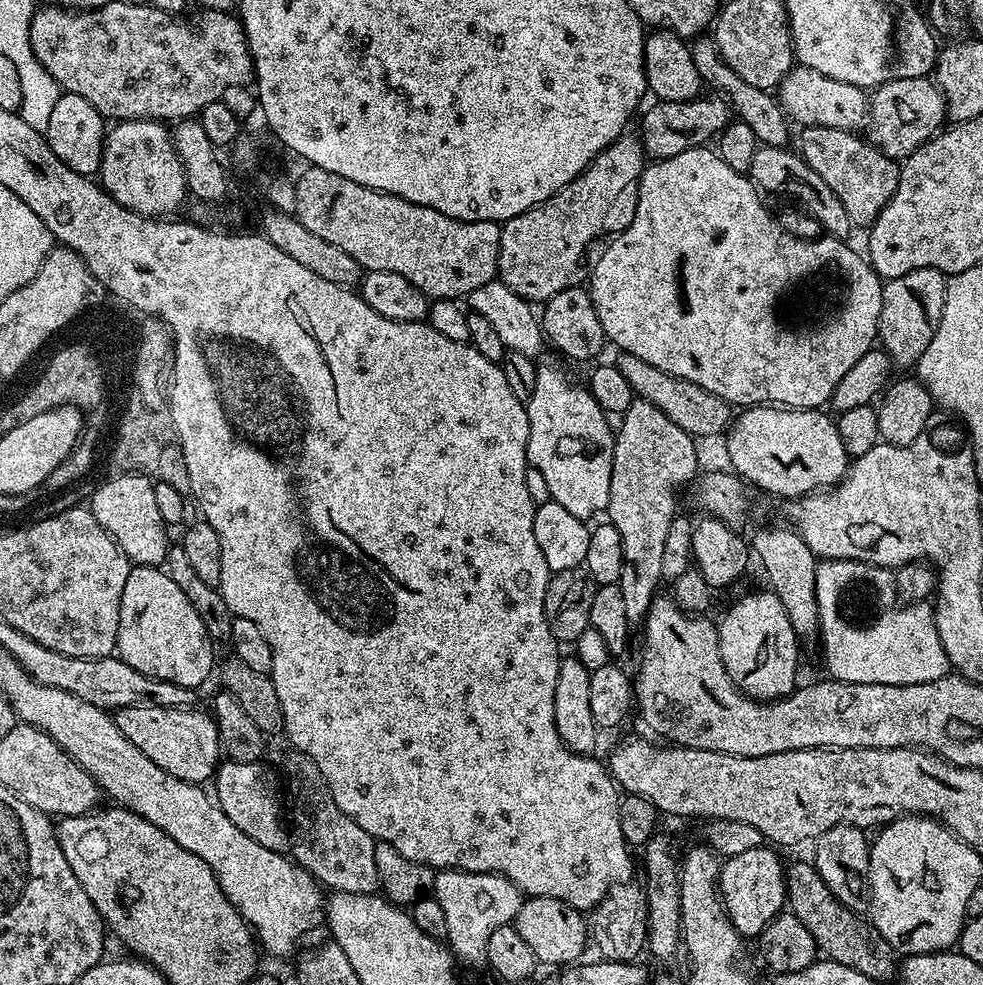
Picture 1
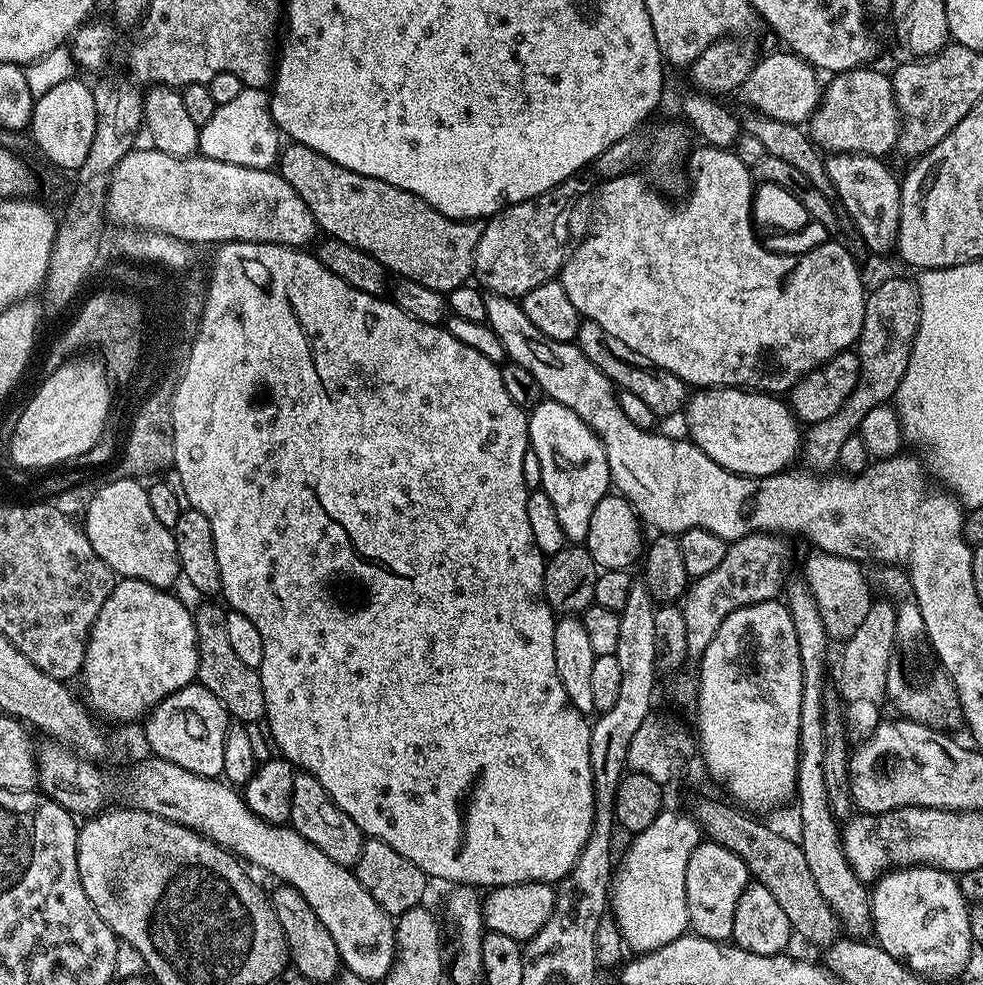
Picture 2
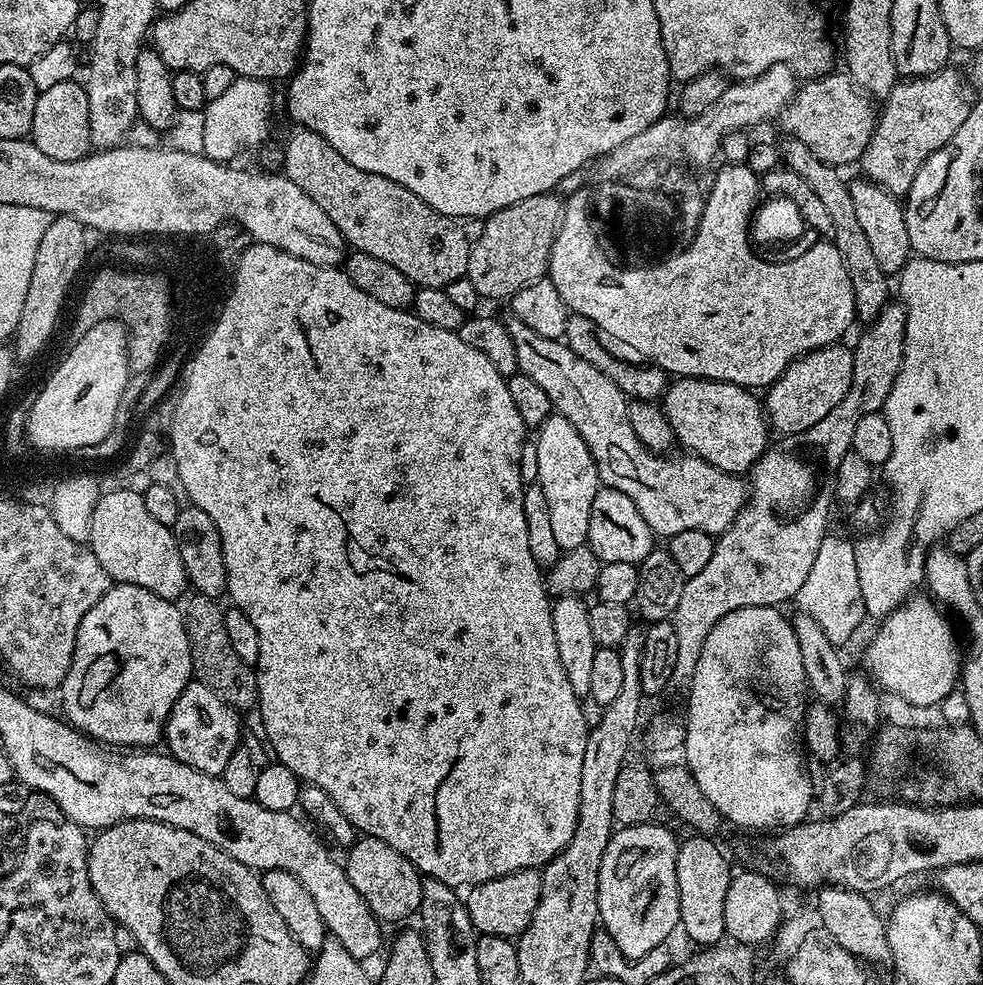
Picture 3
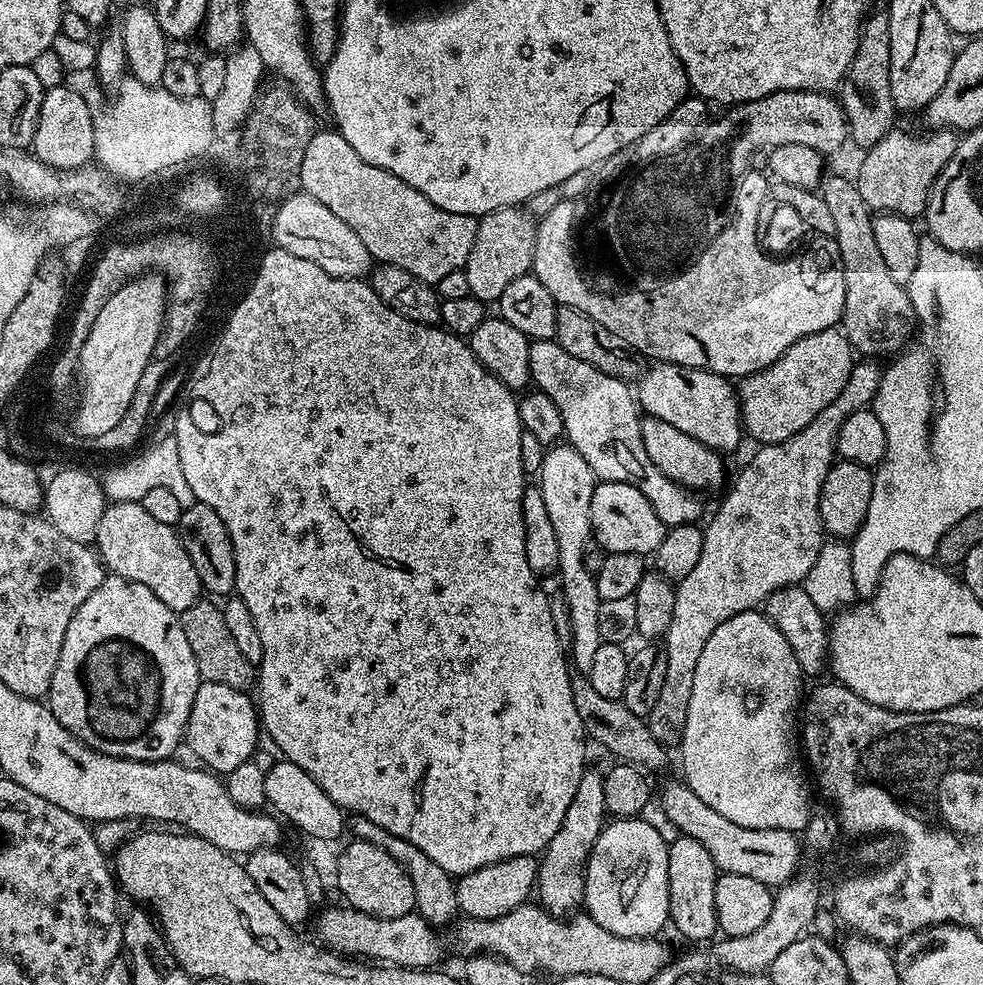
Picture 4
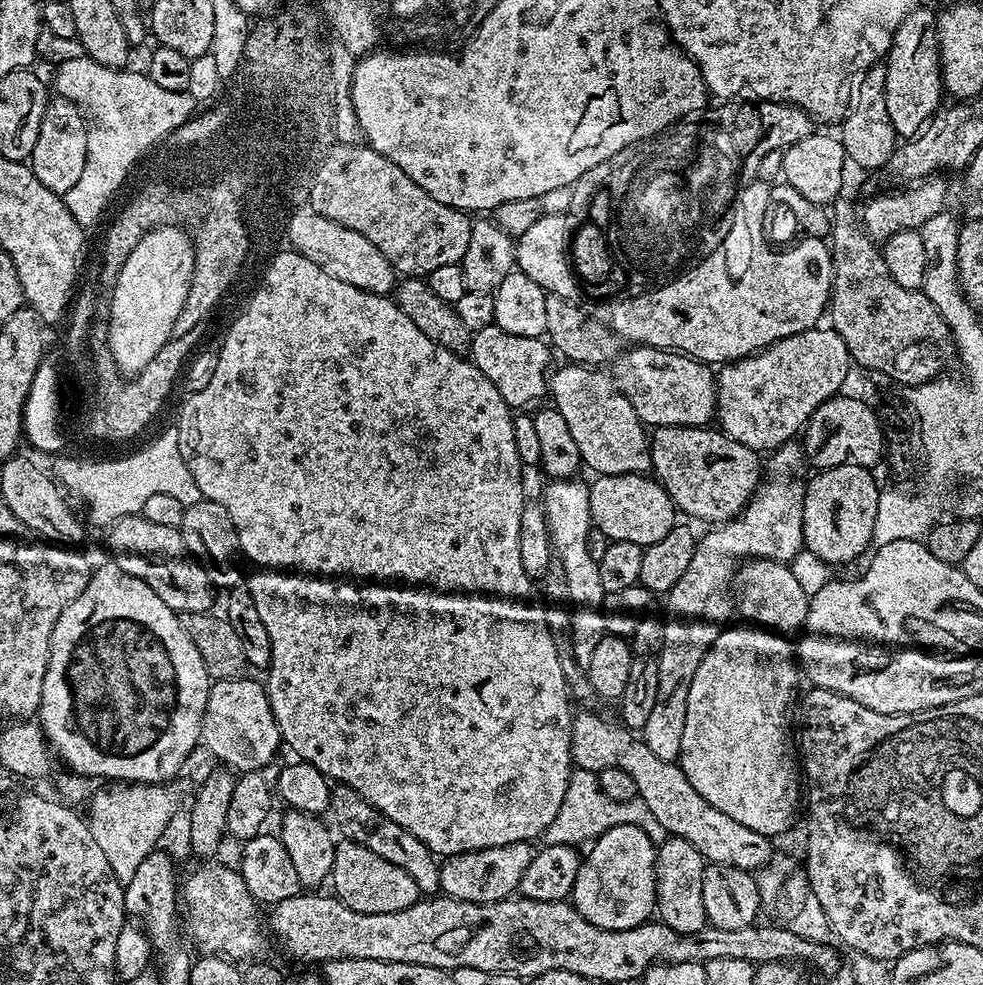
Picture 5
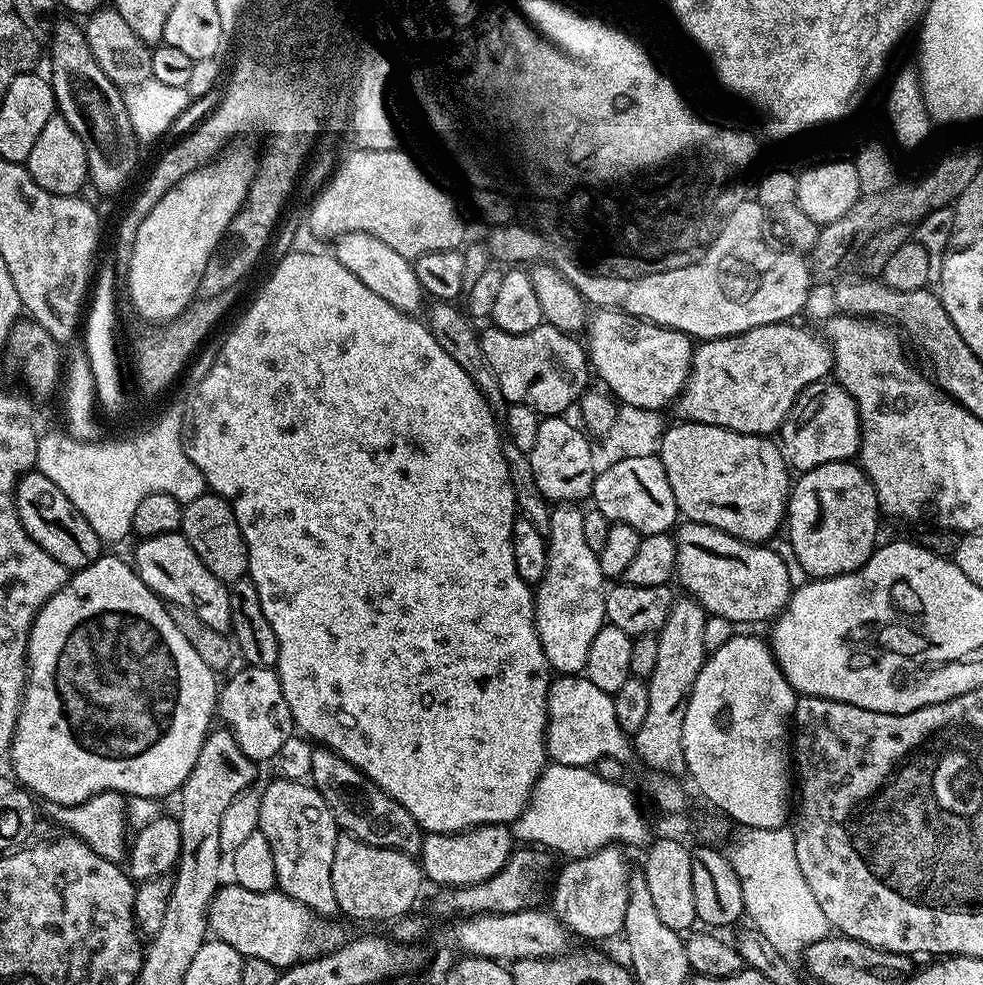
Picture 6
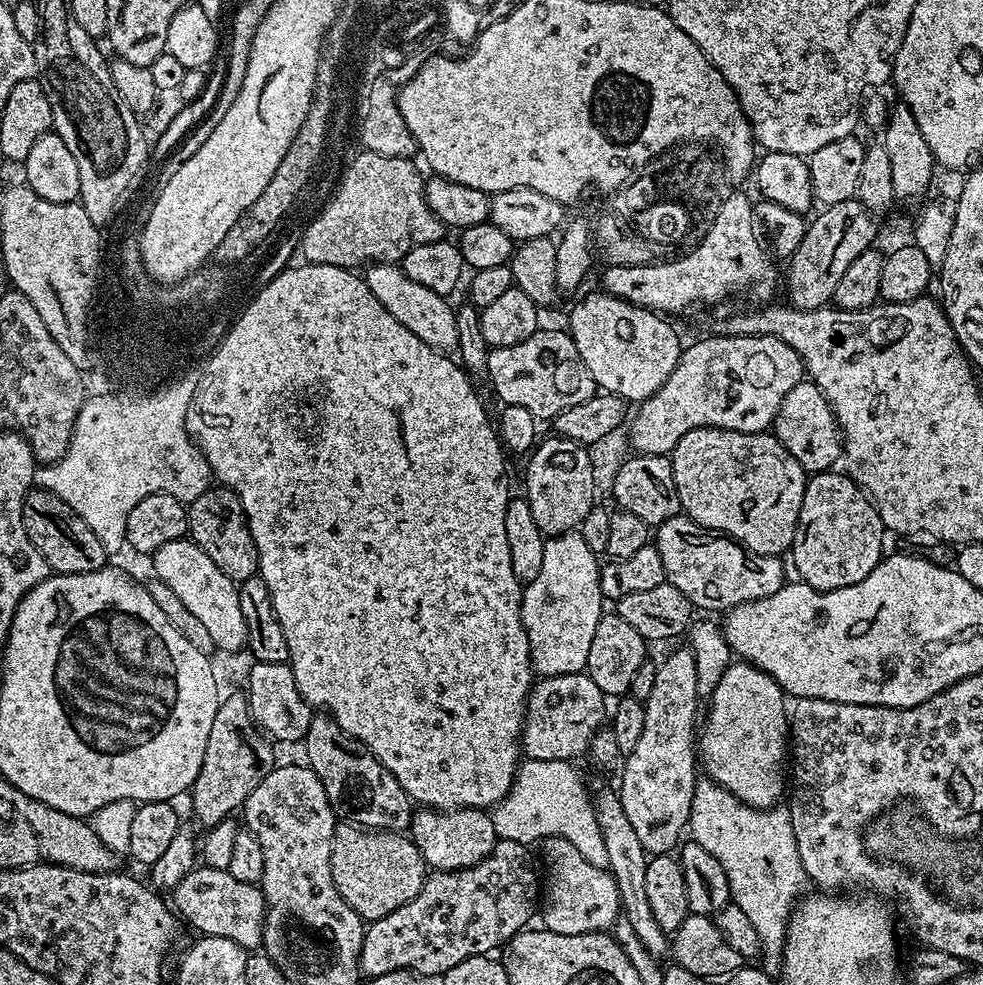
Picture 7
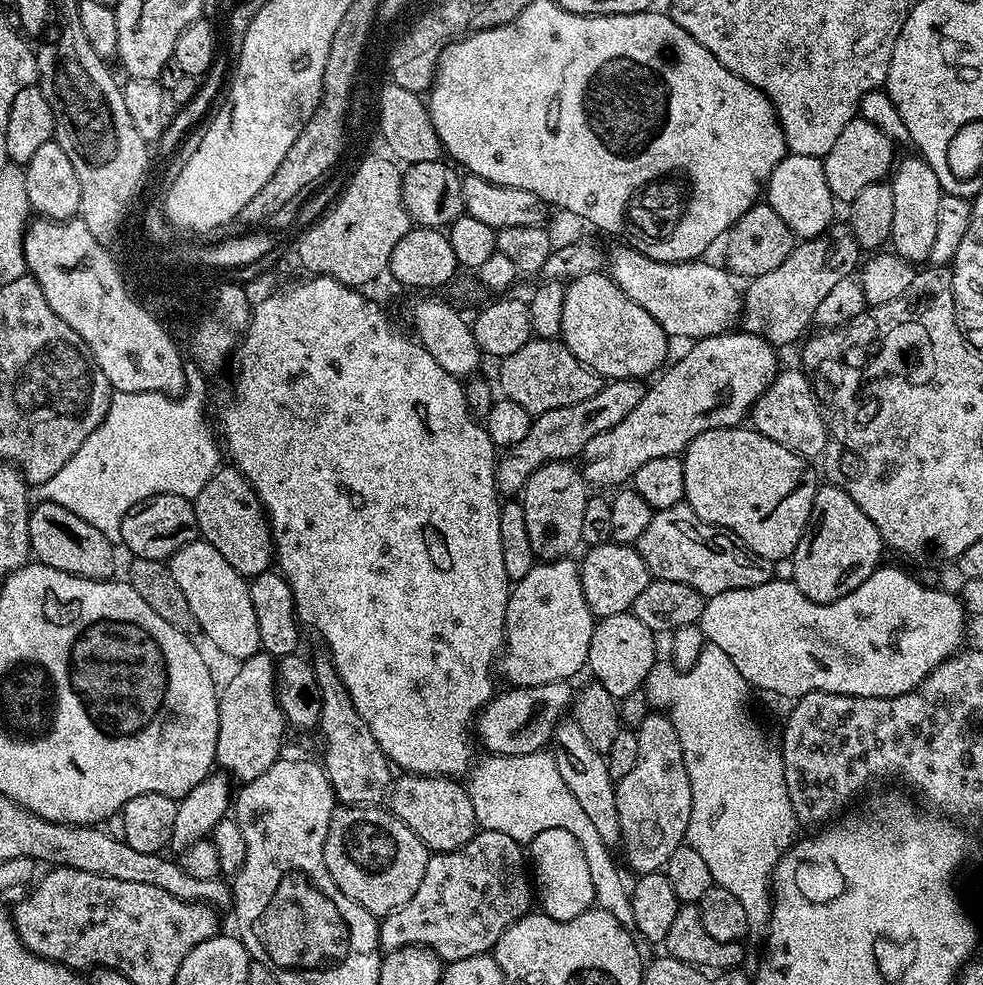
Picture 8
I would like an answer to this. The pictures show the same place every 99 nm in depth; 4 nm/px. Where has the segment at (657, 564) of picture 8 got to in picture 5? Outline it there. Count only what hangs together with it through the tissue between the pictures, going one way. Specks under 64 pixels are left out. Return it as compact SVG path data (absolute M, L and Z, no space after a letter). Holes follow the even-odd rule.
M749 558L739 565L734 577L734 608L737 613L745 616L745 621L753 625L769 629L777 634L799 633L806 622L810 597L802 590L801 584L794 578L787 563L778 560L761 560Z

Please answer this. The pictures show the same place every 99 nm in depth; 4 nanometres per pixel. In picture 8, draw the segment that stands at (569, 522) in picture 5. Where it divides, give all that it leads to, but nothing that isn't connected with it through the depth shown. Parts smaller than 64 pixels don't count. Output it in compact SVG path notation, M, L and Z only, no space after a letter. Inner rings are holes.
M565 558L533 564L530 574L515 581L508 594L503 655L498 660L499 671L501 668L505 678L509 680L507 683L517 688L542 686L559 680L571 681L571 676L585 671L593 623L594 617L586 602L586 594L582 592L580 566L575 559Z

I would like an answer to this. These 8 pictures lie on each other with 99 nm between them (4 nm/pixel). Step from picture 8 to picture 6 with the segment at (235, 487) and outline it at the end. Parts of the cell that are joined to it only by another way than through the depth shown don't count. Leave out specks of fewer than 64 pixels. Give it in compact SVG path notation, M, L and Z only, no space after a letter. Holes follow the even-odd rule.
M205 494L183 505L183 510L179 531L186 542L194 546L194 554L206 562L206 570L229 586L235 580L245 579L248 576L248 547L228 501L215 494Z

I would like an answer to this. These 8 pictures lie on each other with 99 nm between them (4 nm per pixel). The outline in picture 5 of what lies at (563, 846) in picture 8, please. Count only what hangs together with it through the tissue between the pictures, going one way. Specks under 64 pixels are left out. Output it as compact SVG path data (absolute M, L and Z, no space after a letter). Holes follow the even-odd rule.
M629 824L611 827L589 847L590 854L580 863L570 902L588 922L600 929L632 929L645 923L655 911L656 846L642 829Z

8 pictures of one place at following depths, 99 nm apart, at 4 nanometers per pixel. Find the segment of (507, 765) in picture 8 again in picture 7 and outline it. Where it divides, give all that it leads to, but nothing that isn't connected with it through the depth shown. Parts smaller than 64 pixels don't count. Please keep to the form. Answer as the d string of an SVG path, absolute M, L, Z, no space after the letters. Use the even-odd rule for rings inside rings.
M525 759L516 769L516 777L504 799L491 809L497 837L510 842L531 845L532 840L557 836L574 844L587 862L607 869L604 863L606 845L602 843L602 830L598 830L598 818L593 797L580 781L573 765L566 760Z

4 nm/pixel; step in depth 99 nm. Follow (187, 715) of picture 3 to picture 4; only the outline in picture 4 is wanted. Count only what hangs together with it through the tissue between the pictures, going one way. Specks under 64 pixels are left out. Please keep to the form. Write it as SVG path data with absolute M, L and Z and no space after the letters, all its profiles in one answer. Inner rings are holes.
M203 681L194 694L194 706L190 710L186 729L186 748L197 756L205 769L216 774L227 774L234 766L253 759L256 739L262 736L262 725L258 719L258 708L248 692L230 690L218 682Z

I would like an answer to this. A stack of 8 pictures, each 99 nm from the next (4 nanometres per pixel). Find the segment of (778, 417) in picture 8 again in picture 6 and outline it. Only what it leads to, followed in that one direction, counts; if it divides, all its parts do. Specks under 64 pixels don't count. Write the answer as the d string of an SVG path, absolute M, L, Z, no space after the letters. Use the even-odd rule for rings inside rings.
M835 382L829 384L825 392L813 391L785 420L783 428L778 433L778 443L783 451L784 459L788 461L789 469L797 473L809 472L818 466L826 466L828 462L851 461L859 453L858 406L845 388L841 388Z

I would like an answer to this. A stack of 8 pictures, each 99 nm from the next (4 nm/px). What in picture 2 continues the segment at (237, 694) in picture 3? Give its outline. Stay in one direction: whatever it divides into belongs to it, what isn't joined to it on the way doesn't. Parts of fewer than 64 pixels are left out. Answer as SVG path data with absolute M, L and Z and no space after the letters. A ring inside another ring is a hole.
M204 602L199 609L194 612L196 621L196 637L198 639L198 647L200 649L200 670L198 673L198 682L206 690L210 690L210 694L214 694L214 698L218 698L218 702L222 702L222 706L228 711L229 717L235 718L237 721L243 722L245 725L253 726L265 719L268 711L266 704L266 694L264 687L260 681L260 673L257 669L244 665L238 654L234 654L234 650L230 647L228 635L226 635L226 612L223 607L212 604L216 602Z

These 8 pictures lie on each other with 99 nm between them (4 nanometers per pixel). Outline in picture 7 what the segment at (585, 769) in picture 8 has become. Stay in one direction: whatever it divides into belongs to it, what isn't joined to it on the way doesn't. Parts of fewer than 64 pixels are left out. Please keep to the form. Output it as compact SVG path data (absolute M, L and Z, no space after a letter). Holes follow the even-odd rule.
M604 788L600 793L595 793L594 803L598 830L602 830L602 843L606 845L609 864L608 872L616 880L622 915L630 920L634 932L641 939L646 950L654 957L663 957L670 948L670 940L666 933L654 922L654 914L650 911L650 902L646 895L646 866L650 853L642 846L634 826L630 826L630 818L626 818L626 810L622 810L619 791Z

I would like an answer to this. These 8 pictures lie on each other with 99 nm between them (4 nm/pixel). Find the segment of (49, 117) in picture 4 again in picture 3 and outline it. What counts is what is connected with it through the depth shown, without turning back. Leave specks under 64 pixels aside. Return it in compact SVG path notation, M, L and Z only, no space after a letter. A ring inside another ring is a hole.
M73 78L50 86L50 90L39 93L34 106L34 122L30 133L32 143L58 162L81 160L92 148L90 138L90 106L83 83Z

